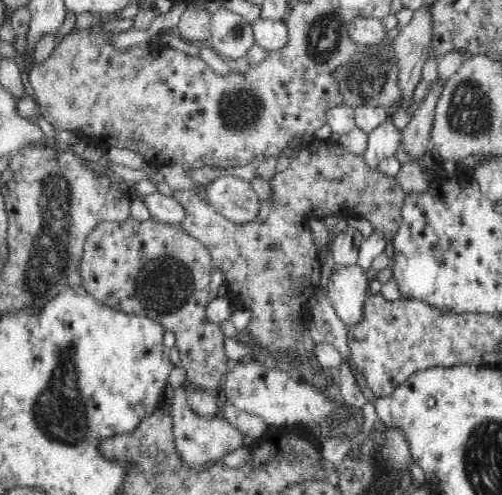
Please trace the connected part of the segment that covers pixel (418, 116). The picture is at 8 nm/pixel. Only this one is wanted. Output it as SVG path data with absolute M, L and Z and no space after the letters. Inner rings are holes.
M435 79L435 82L431 83L431 89L427 89L425 98L414 112L411 122L400 131L401 147L409 157L423 157L428 149L429 128L432 127L432 121L435 119L438 97L445 83L445 79Z

